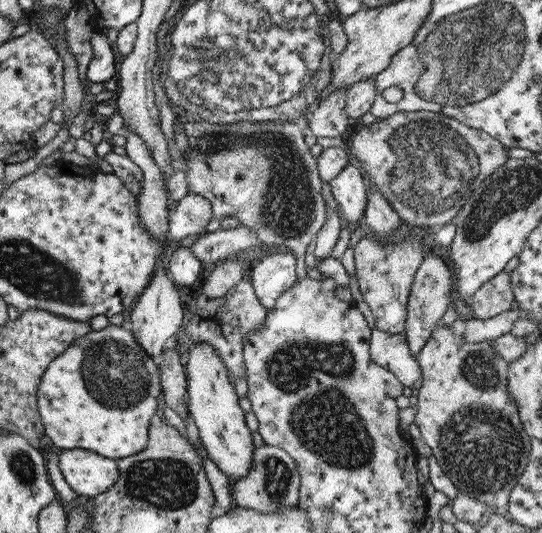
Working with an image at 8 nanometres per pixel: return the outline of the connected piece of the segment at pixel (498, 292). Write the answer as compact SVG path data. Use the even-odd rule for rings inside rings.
M509 267L484 282L466 301L473 310L473 318L485 320L506 311L513 304L513 290Z

